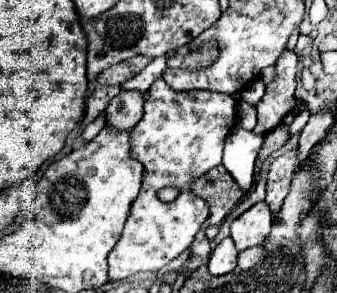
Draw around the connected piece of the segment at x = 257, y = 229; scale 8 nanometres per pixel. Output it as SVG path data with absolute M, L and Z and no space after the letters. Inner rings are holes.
M258 202L232 222L230 236L238 250L246 250L252 246L260 246L268 238L270 228L272 228L272 212L268 204Z

